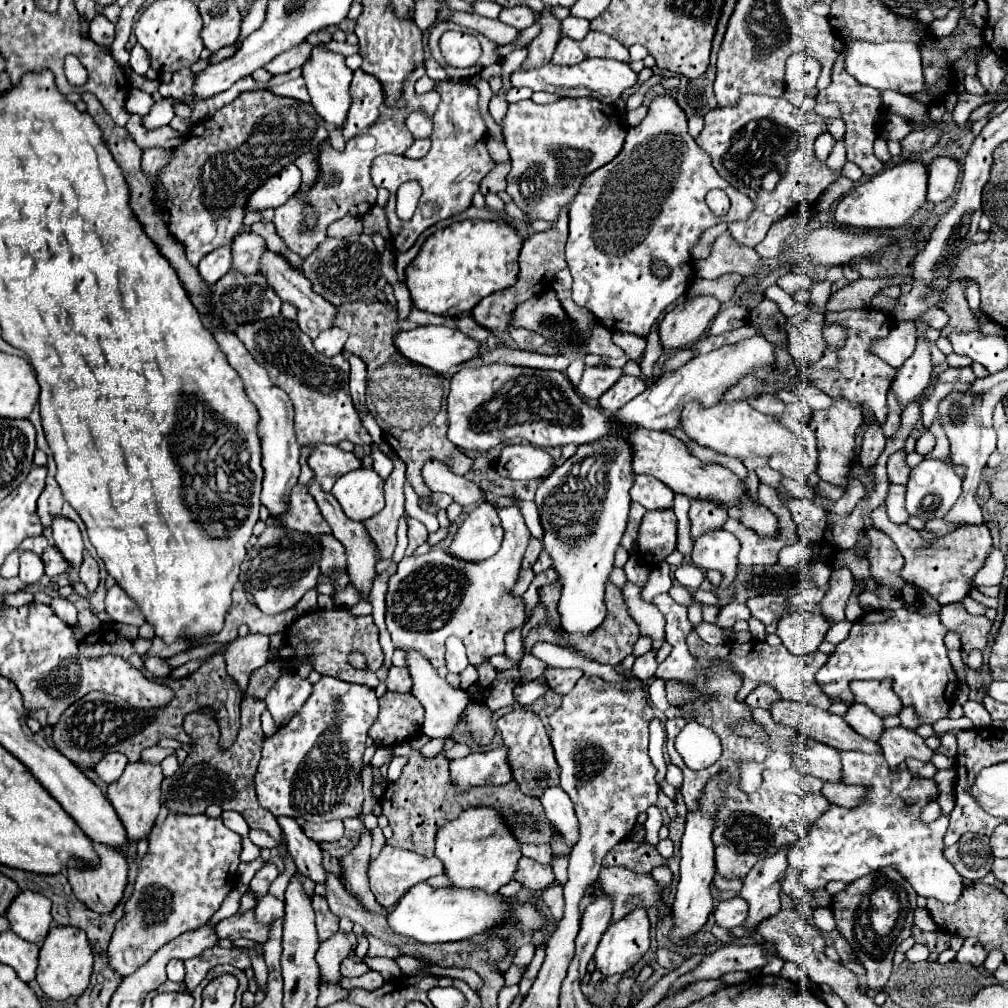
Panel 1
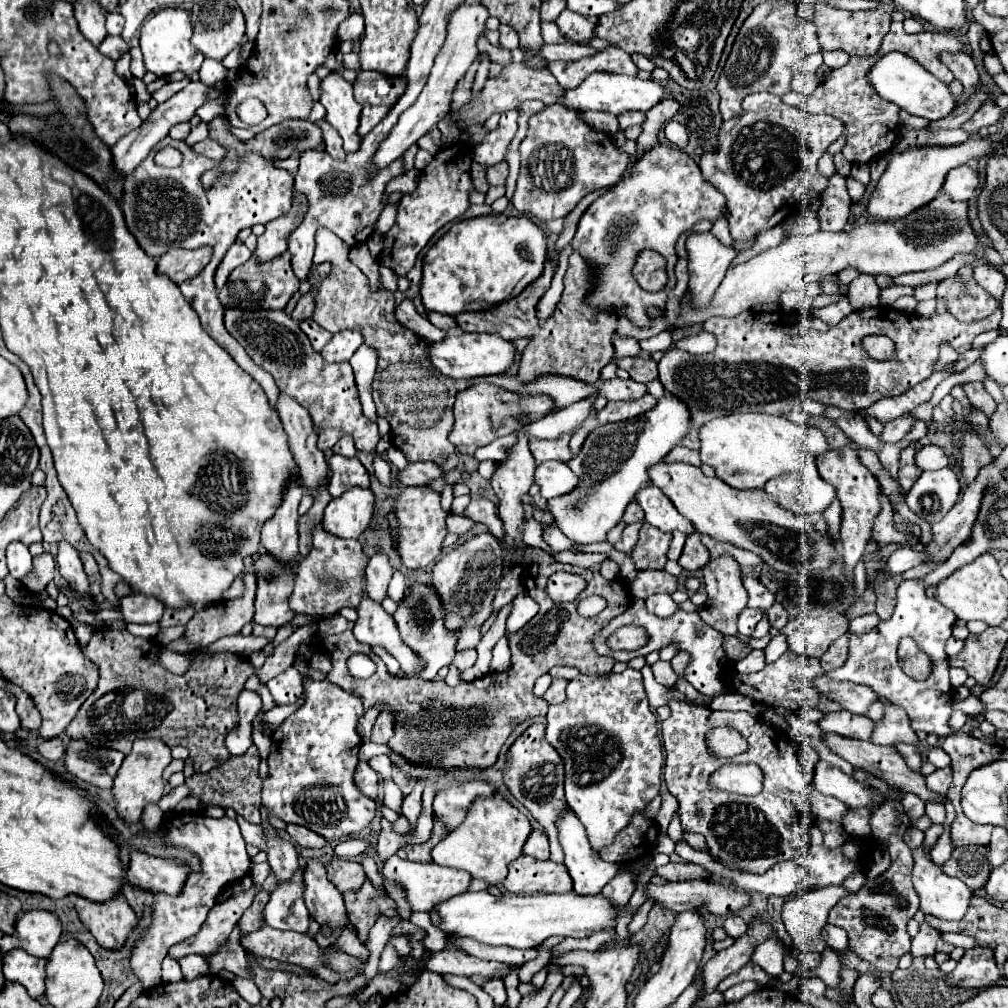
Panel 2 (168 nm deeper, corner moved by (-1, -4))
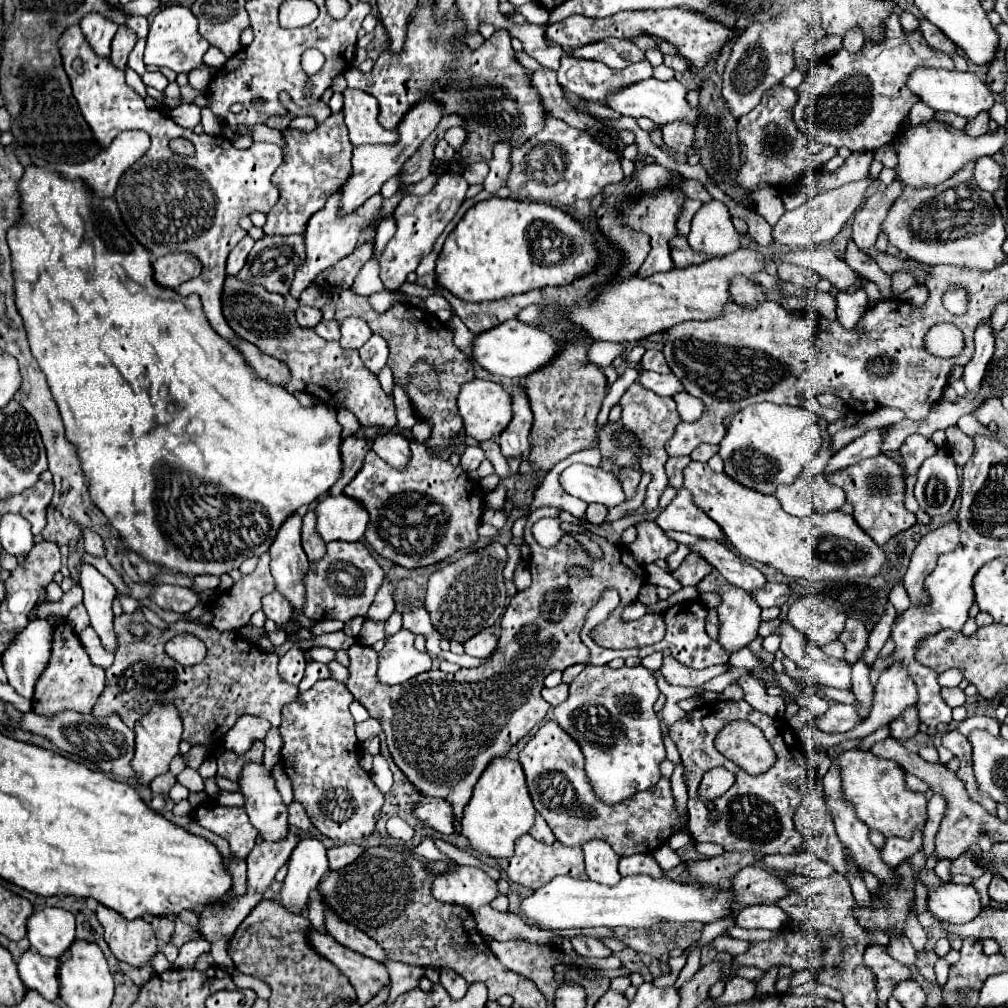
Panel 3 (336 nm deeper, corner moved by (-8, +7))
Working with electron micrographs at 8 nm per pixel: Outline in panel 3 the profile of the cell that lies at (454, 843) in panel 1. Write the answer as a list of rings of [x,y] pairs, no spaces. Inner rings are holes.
[[[495,757],[475,785],[473,797],[461,819],[461,833],[483,855],[511,857],[515,839],[525,835],[535,821],[535,807],[525,785],[525,773],[519,761]]]

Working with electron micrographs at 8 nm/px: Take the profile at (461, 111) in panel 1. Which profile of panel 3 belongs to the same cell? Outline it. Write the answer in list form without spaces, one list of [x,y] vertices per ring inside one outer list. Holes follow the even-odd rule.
[[[445,173],[437,181],[437,185],[431,189],[431,193],[427,193],[423,197],[405,195],[401,199],[401,203],[395,209],[395,215],[393,215],[397,231],[391,237],[391,241],[385,245],[385,249],[383,249],[381,257],[379,257],[381,281],[383,281],[385,289],[389,289],[389,291],[391,289],[399,289],[405,283],[407,275],[417,269],[421,259],[431,253],[437,237],[443,233],[445,225],[455,217],[457,209],[461,207],[467,187],[469,185],[467,185],[467,181],[461,175]]]

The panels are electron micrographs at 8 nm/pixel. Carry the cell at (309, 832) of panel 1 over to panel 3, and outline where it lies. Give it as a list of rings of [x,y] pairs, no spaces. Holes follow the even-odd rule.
[[[293,801],[293,803],[289,805],[289,825],[291,825],[291,827],[297,827],[297,829],[301,829],[301,831],[305,831],[305,833],[315,831],[315,827],[311,825],[311,821],[309,821],[309,817],[307,817],[307,813],[305,813],[305,809],[301,807],[299,801]]]

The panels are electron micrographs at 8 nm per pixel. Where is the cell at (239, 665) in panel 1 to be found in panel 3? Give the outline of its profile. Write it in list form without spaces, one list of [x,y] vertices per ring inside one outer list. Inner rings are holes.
[[[243,715],[237,719],[237,723],[225,735],[223,747],[237,753],[237,755],[243,755],[251,749],[251,745],[257,739],[265,739],[269,729],[271,729],[269,721],[255,717],[255,715]]]

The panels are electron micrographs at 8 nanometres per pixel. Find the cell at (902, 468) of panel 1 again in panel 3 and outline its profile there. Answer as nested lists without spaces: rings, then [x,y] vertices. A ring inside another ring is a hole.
[[[911,435],[911,437],[907,437],[903,441],[901,449],[899,449],[899,453],[903,457],[903,463],[905,463],[905,469],[909,473],[915,473],[921,467],[921,463],[927,457],[931,457],[935,451],[937,451],[935,443],[931,439],[927,439],[927,437],[923,437],[923,435]]]

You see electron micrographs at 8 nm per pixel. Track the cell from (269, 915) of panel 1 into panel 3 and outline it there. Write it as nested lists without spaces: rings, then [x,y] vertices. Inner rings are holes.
[[[307,837],[299,841],[289,859],[289,873],[281,889],[281,903],[285,907],[307,907],[309,893],[317,889],[319,881],[329,871],[325,851],[325,845],[317,837]]]

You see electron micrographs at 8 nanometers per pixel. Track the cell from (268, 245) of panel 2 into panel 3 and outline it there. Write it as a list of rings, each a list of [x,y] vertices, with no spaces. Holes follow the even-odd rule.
[[[331,113],[323,123],[309,133],[297,129],[281,131],[285,145],[283,145],[283,163],[273,173],[273,185],[281,189],[281,197],[277,205],[267,213],[267,223],[263,231],[267,235],[293,235],[303,233],[309,217],[325,207],[327,197],[333,195],[351,173],[351,155],[353,145],[347,137],[347,129],[343,123],[343,113]]]

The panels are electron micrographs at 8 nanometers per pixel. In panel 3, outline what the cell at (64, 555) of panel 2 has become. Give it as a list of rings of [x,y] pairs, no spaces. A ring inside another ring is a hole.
[[[81,563],[79,567],[79,583],[85,591],[83,605],[87,607],[87,613],[91,617],[91,627],[99,635],[101,645],[109,649],[109,653],[115,653],[117,639],[113,633],[113,611],[111,603],[117,595],[115,587],[109,583],[107,577],[103,577],[95,567]]]

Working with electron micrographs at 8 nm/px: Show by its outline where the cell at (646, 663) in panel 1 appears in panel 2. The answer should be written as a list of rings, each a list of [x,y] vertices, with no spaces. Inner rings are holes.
[[[646,664],[642,668],[642,676],[644,676],[644,686],[646,686],[646,694],[648,694],[648,702],[652,708],[658,708],[658,706],[664,706],[666,700],[668,700],[668,694],[666,694],[666,688],[662,684],[656,682],[652,670],[650,670],[650,664]]]

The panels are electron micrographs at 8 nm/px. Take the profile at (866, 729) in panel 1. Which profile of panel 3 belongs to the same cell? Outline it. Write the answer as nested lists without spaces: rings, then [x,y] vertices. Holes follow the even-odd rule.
[[[831,703],[827,713],[815,719],[817,729],[825,733],[845,733],[853,729],[861,719],[857,717],[857,711],[853,705],[841,705],[841,703]]]

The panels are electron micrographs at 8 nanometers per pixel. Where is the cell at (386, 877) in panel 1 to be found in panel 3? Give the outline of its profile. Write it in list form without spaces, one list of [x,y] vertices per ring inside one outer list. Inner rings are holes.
[[[457,867],[455,871],[445,871],[433,883],[435,899],[463,905],[469,909],[487,905],[497,895],[497,881],[477,867]]]

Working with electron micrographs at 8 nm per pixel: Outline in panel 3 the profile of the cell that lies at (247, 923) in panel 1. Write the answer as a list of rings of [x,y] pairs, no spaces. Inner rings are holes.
[[[309,931],[309,941],[317,953],[321,953],[325,959],[329,959],[357,991],[357,1003],[365,1005],[369,1003],[383,987],[389,987],[389,973],[385,965],[363,957],[347,947],[341,947],[333,937]]]

